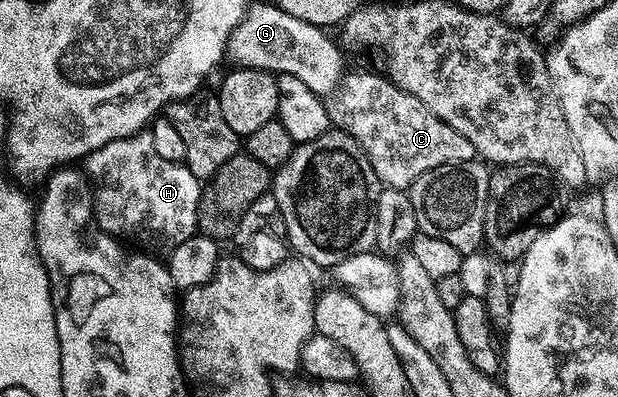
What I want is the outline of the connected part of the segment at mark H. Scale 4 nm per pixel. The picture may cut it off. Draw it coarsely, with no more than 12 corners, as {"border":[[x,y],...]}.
{"border":[[149,130],[87,155],[94,222],[166,257],[203,184]]}

